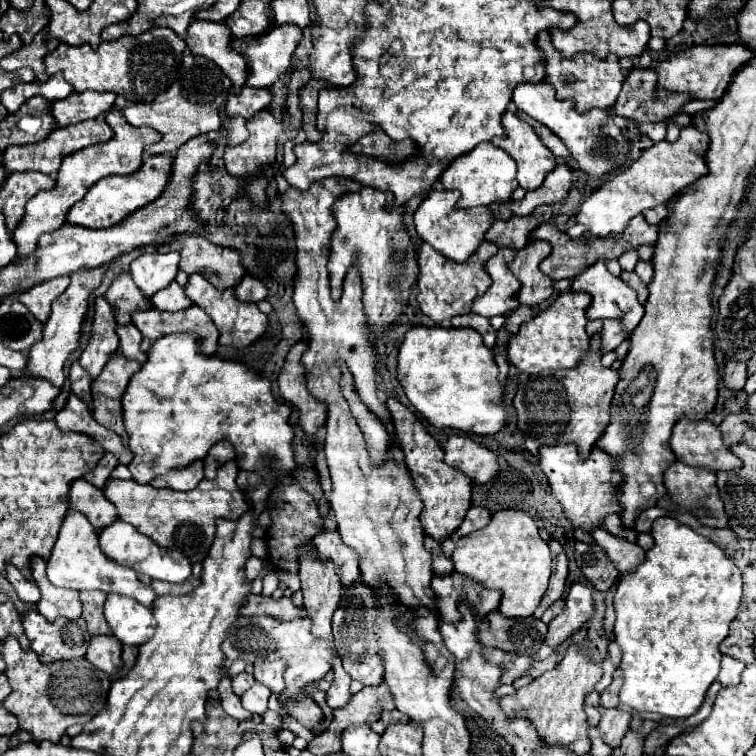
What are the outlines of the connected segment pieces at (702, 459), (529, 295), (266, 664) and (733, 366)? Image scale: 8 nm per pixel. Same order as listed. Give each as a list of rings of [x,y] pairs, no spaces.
[[[681,419],[673,427],[671,449],[679,461],[691,467],[707,467],[709,471],[733,471],[743,463],[725,447],[717,425],[711,421],[693,423]]]
[[[533,241],[517,251],[515,259],[509,263],[509,269],[521,279],[519,303],[535,307],[553,295],[553,281],[539,269],[539,263],[551,253],[547,241]]]
[[[281,659],[277,661],[255,661],[253,665],[253,675],[255,675],[255,681],[263,683],[265,687],[269,687],[273,693],[281,695],[283,689],[285,689],[285,679],[283,679],[283,673],[285,673],[285,663],[281,663]]]
[[[729,361],[725,365],[725,371],[723,371],[723,381],[725,381],[725,387],[729,391],[741,391],[745,387],[745,381],[747,381],[747,365],[743,363],[733,363]]]

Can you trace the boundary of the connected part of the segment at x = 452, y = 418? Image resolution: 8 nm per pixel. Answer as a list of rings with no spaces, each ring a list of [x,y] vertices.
[[[413,327],[407,331],[405,341],[399,347],[397,379],[411,401],[411,405],[439,429],[459,429],[463,433],[473,431],[475,435],[493,435],[505,425],[505,403],[501,383],[497,381],[497,365],[489,347],[485,347],[481,335],[475,329],[457,327]]]

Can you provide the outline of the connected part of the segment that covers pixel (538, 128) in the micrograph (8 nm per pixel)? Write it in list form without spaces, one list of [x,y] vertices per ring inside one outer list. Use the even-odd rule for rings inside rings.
[[[517,111],[519,113],[519,117],[523,119],[523,121],[527,121],[533,129],[535,129],[535,133],[539,135],[539,139],[545,143],[545,147],[549,147],[551,151],[553,151],[553,155],[557,155],[557,157],[569,157],[569,149],[561,143],[561,139],[557,139],[545,125],[541,125],[541,123],[537,123],[535,119],[531,119],[529,115],[525,115],[525,113],[521,113],[521,111]]]

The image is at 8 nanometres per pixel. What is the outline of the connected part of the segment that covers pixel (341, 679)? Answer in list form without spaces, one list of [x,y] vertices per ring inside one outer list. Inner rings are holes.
[[[335,655],[335,659],[333,659],[333,673],[335,673],[333,683],[325,695],[327,695],[327,705],[331,709],[339,709],[339,707],[345,707],[345,701],[349,701],[349,697],[351,697],[351,693],[349,693],[351,677],[343,671],[339,655]]]

